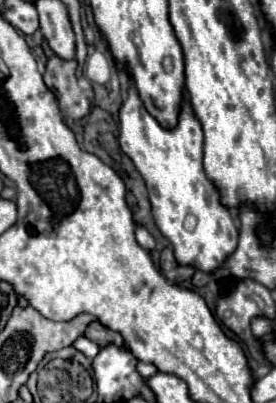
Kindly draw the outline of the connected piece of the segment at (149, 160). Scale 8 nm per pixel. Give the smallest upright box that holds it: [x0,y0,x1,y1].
[119,79,239,273]

